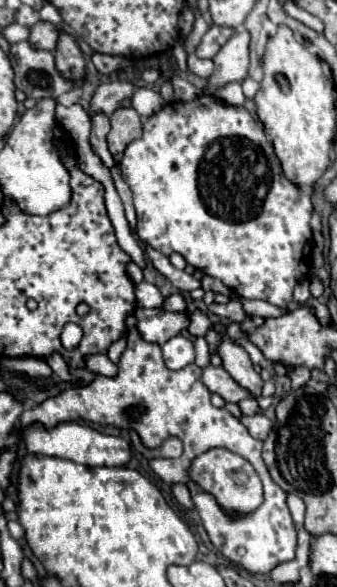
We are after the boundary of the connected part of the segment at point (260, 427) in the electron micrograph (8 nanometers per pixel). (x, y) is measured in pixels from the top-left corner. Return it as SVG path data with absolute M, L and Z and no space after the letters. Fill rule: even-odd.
M251 415L251 417L243 417L241 419L241 423L249 429L249 433L253 435L253 437L257 437L257 439L267 439L267 435L271 433L271 425L273 425L273 421L271 419L267 419L265 415Z

